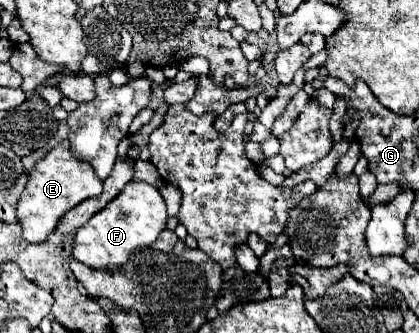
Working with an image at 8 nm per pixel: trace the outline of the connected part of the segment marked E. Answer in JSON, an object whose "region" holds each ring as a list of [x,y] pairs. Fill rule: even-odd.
{"region":[[[63,140],[59,146],[55,146],[45,156],[45,160],[41,160],[41,164],[35,168],[35,172],[29,174],[27,188],[21,194],[21,200],[17,206],[17,218],[23,226],[25,240],[29,240],[33,244],[47,240],[47,236],[55,232],[59,220],[63,218],[63,214],[67,210],[75,208],[77,204],[81,204],[87,198],[99,196],[101,190],[103,190],[103,182],[97,178],[93,166],[73,158],[69,142]]]}

